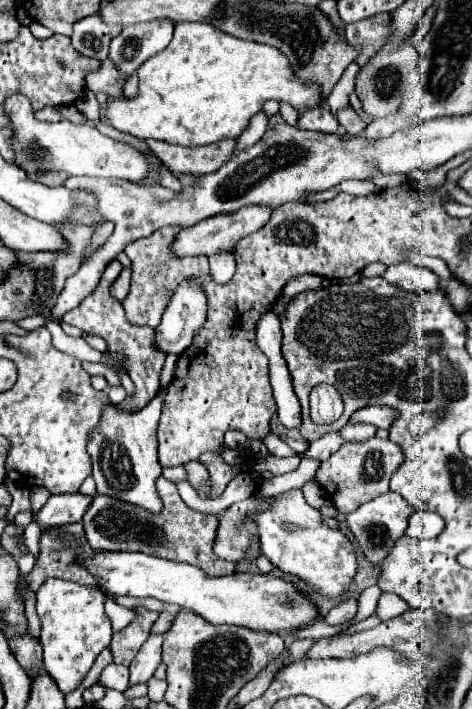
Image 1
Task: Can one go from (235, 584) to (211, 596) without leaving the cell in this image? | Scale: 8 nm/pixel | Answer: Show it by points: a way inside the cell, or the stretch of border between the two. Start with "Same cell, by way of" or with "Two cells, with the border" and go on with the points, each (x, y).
Same cell, by way of (221, 589)

